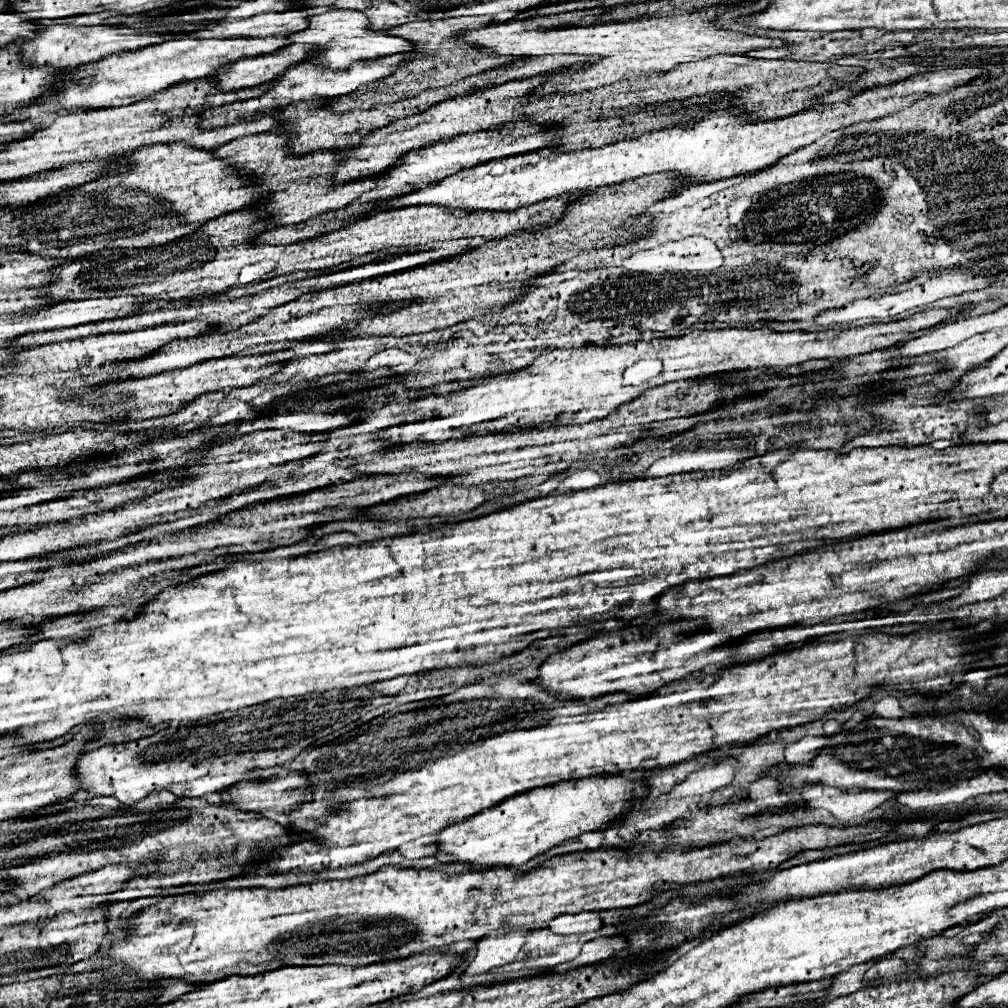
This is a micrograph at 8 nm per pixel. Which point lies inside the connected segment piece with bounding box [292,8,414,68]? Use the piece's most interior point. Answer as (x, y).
(344, 36)

